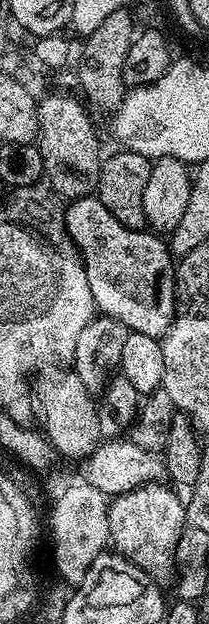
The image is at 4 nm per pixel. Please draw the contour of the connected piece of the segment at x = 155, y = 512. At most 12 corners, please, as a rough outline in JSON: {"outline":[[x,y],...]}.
{"outline":[[160,481],[118,494],[116,553],[158,584],[177,573],[185,502]]}

